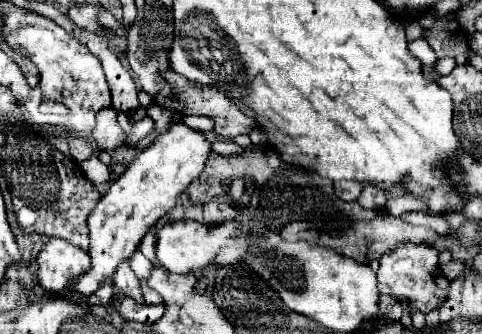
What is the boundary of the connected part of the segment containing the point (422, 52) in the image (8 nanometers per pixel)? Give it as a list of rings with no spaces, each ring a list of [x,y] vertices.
[[[424,38],[408,42],[408,52],[418,58],[422,62],[422,66],[432,66],[436,62],[436,54],[432,52],[432,48],[428,46],[428,42]]]

